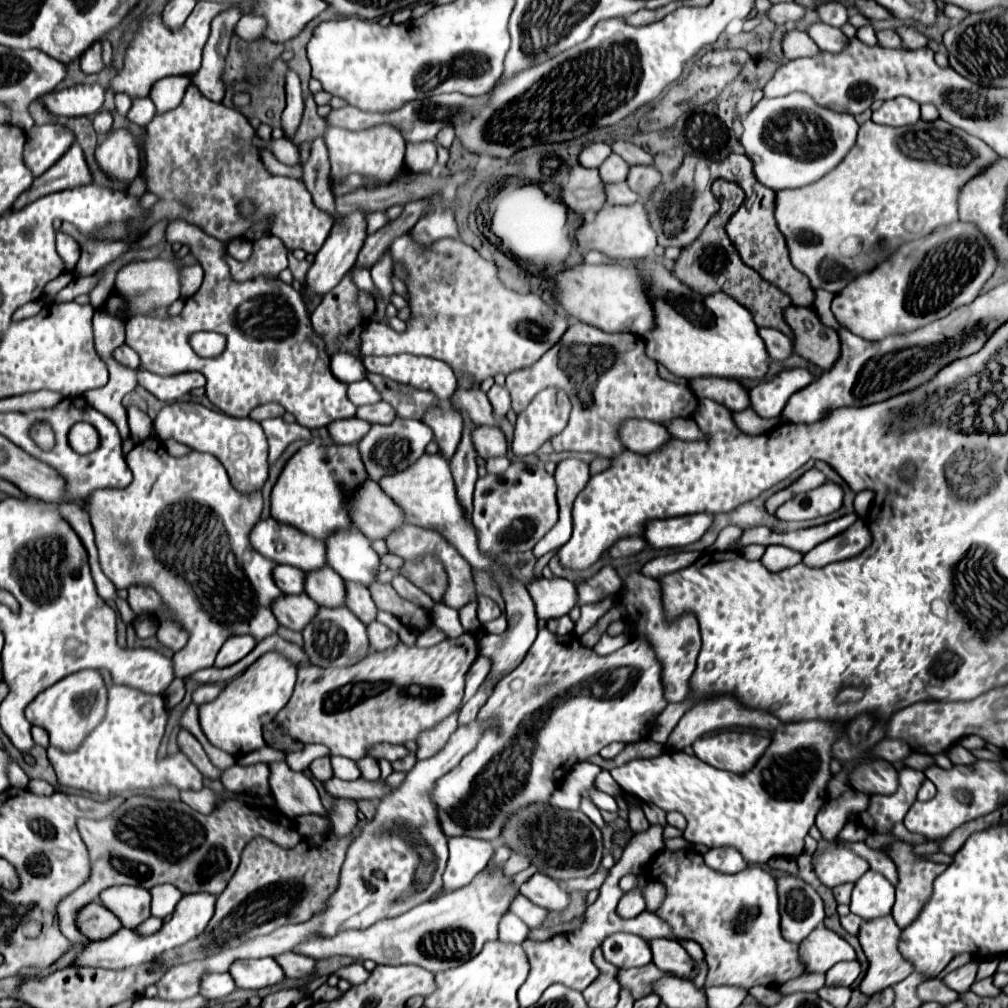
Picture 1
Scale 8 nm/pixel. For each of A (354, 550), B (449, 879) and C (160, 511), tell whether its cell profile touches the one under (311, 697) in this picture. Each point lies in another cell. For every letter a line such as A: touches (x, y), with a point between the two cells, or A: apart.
A: apart
B: apart
C: touches (266, 638)

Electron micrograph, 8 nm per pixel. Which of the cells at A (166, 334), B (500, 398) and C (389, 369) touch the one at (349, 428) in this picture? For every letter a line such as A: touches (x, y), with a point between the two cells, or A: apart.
A: touches (340, 419)
B: apart
C: apart

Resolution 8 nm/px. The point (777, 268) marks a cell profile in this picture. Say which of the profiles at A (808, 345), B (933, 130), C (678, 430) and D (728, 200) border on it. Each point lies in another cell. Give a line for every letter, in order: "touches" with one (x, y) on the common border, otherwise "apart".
A: touches (802, 306)
B: touches (788, 247)
C: apart
D: touches (739, 252)

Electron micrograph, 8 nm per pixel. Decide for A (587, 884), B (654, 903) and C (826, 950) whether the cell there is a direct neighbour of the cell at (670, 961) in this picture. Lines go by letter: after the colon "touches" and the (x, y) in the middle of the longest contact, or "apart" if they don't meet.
A: apart
B: apart
C: apart

